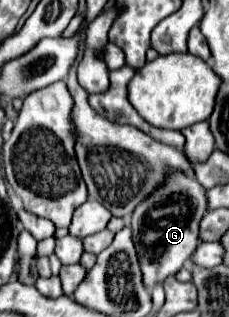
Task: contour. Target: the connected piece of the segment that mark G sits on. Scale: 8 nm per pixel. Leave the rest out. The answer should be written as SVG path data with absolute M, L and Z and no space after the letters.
M168 169L166 179L156 187L144 203L132 213L132 241L136 245L144 285L150 289L156 281L164 281L168 275L180 271L180 267L194 255L200 243L200 219L208 211L206 189L188 173L180 169Z

